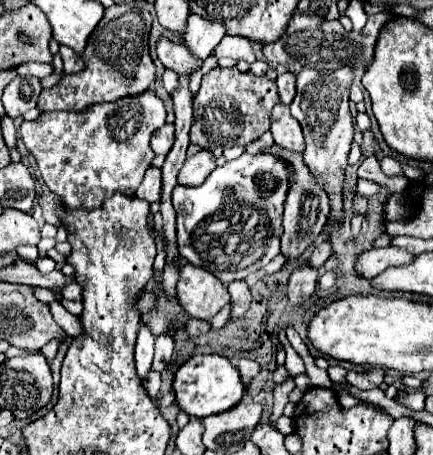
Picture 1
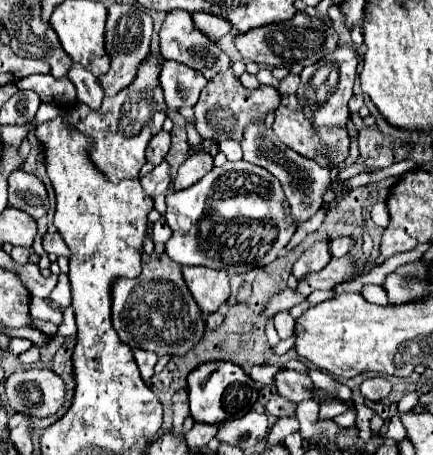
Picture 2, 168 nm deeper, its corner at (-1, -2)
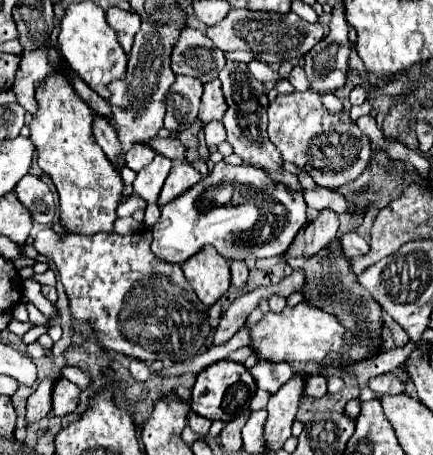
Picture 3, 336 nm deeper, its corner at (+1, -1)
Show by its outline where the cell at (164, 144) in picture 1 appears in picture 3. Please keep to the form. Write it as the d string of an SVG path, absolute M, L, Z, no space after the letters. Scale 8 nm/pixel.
M138 143L138 145L134 145L134 149L128 151L128 155L126 155L126 165L128 165L130 169L134 169L134 171L140 171L142 167L150 165L150 161L152 161L154 157L156 157L156 153L154 153L154 149L150 149L150 145Z

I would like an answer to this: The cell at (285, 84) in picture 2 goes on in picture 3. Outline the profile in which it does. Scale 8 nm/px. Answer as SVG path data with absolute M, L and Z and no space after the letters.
M298 65L292 69L292 73L290 73L288 81L292 83L292 87L294 87L296 91L306 91L306 89L308 89L308 81L306 81L304 69L302 69L302 67L298 67Z

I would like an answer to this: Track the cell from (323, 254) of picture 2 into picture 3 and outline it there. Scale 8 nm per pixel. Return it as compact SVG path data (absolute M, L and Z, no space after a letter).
M324 209L306 229L304 229L304 239L306 239L306 249L302 257L312 257L318 251L326 249L338 233L338 215L332 209Z

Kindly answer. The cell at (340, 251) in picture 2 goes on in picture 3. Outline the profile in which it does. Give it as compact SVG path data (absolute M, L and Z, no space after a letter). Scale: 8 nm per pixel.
M346 231L342 233L340 237L340 247L342 247L342 253L346 257L356 257L356 255L364 255L370 247L368 243L356 233L356 231Z

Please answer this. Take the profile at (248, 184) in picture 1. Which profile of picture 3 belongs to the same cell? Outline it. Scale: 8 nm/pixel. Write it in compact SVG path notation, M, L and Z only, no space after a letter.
M220 161L190 191L162 207L162 215L152 227L152 251L162 261L178 265L206 245L212 245L228 261L276 257L286 253L304 223L306 201L302 193L274 181L264 169Z

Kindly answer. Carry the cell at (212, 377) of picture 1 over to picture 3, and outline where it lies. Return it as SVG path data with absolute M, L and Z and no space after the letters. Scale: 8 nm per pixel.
M216 361L210 367L206 367L202 373L198 373L196 383L192 387L190 407L194 413L210 419L210 421L232 421L234 417L246 413L250 409L250 399L254 397L256 383L254 377L248 373L248 369L242 363L234 361Z

